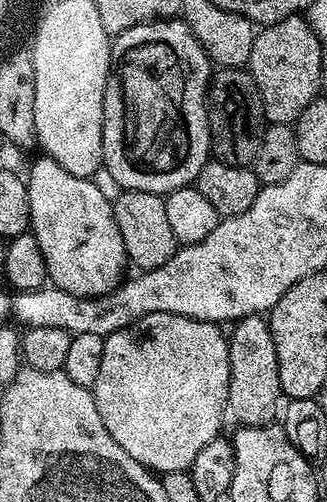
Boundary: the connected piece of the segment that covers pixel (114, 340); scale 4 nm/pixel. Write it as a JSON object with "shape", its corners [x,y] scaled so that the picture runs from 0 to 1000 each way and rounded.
{"shape":[[[474,622],[318,671],[312,731],[300,737],[300,761],[278,783],[324,857],[336,857],[336,873],[349,873],[349,880],[361,880],[361,888],[373,888],[373,896],[385,896],[385,904],[398,904],[398,912],[437,932],[477,944],[584,934],[618,888],[676,867],[673,851],[700,819],[694,773],[706,729],[700,671],[673,657],[673,645]]]}

